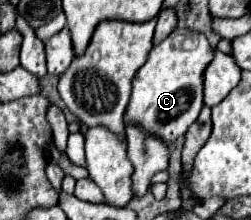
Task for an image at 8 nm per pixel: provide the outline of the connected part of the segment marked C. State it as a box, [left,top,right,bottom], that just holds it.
[123,29,213,145]

